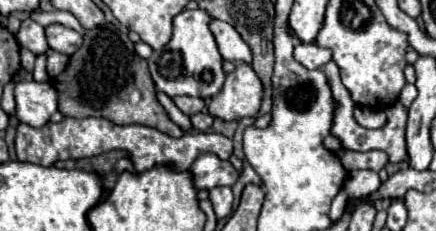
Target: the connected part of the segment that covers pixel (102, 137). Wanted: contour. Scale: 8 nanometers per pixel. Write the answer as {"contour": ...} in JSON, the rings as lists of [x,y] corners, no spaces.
{"contour":[[[64,117],[64,121],[46,123],[44,127],[30,127],[20,123],[16,131],[18,159],[42,167],[52,167],[56,161],[66,161],[66,159],[96,157],[112,149],[128,151],[136,171],[146,171],[154,165],[170,165],[172,169],[180,171],[180,169],[190,169],[192,163],[204,153],[214,153],[220,159],[228,159],[232,155],[232,139],[218,133],[202,133],[202,131],[184,133],[180,139],[174,139],[146,125],[116,125],[104,117],[86,117],[86,119]]]}

